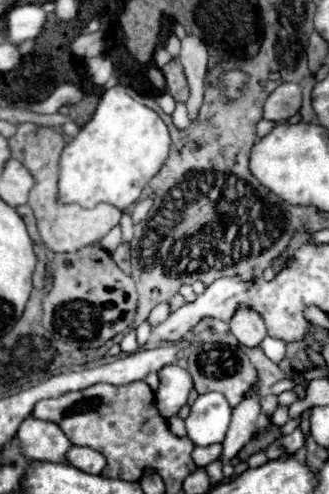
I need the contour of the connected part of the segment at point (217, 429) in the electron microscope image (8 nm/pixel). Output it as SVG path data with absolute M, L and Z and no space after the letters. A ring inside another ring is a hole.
M219 392L203 394L191 406L191 414L185 420L187 436L197 446L211 446L223 442L231 420L231 406Z

